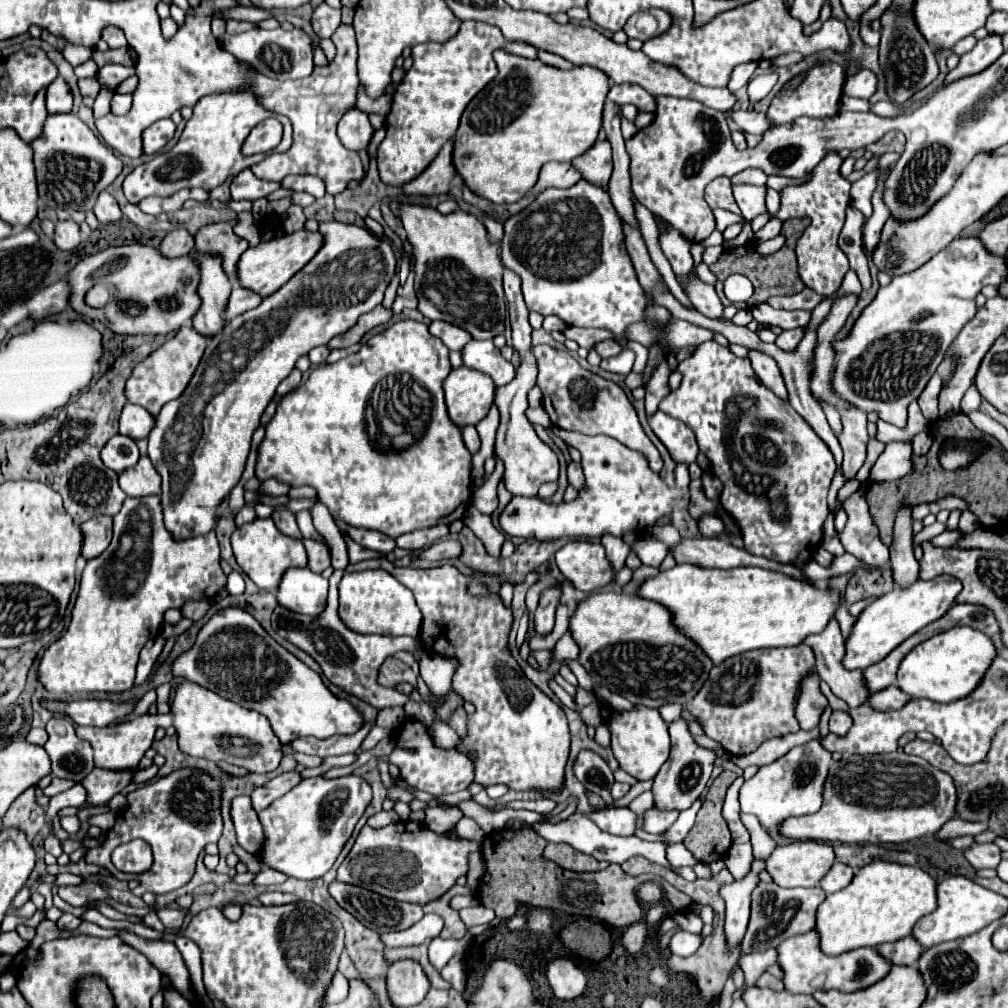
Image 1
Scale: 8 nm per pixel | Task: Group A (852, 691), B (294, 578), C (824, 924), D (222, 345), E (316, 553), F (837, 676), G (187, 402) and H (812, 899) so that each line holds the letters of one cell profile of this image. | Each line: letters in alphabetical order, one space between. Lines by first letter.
A F
B
C
D G
E
H

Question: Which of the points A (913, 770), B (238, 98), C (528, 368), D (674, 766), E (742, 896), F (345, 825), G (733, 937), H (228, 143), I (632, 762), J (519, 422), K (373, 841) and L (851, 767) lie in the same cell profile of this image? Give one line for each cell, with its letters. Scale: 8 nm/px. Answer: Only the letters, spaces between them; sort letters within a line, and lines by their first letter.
A L
B H
C J
D
E G
F
I
K

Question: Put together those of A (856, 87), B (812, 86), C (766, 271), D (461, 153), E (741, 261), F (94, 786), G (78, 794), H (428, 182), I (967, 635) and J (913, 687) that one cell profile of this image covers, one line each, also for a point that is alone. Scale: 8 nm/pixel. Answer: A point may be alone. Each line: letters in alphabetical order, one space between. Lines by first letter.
A
B
C E
D
F
G
H
I J

